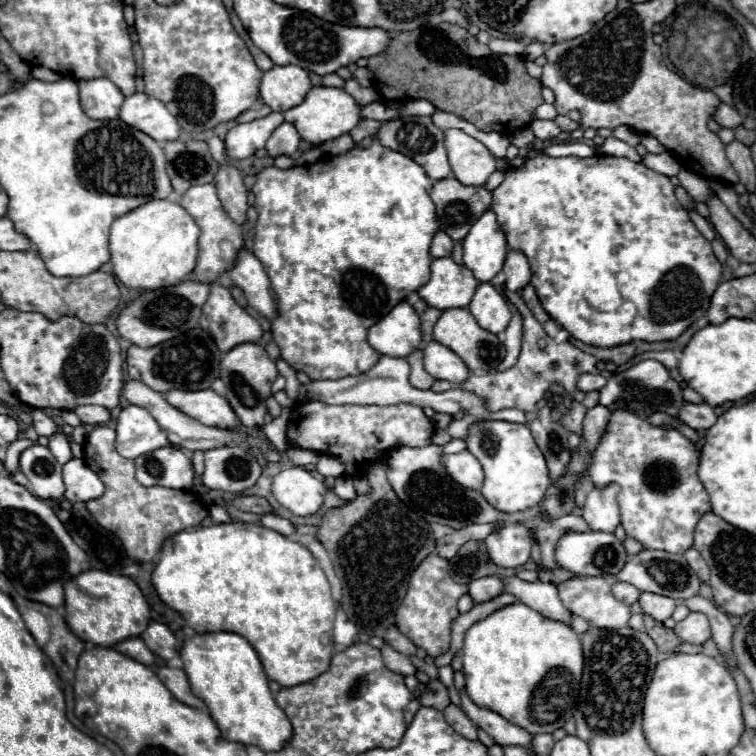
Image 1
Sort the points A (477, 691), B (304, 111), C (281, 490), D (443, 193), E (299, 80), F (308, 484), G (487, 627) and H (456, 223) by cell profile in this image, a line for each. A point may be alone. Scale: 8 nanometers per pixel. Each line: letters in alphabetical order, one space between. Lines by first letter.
A G
B
C F
D H
E

